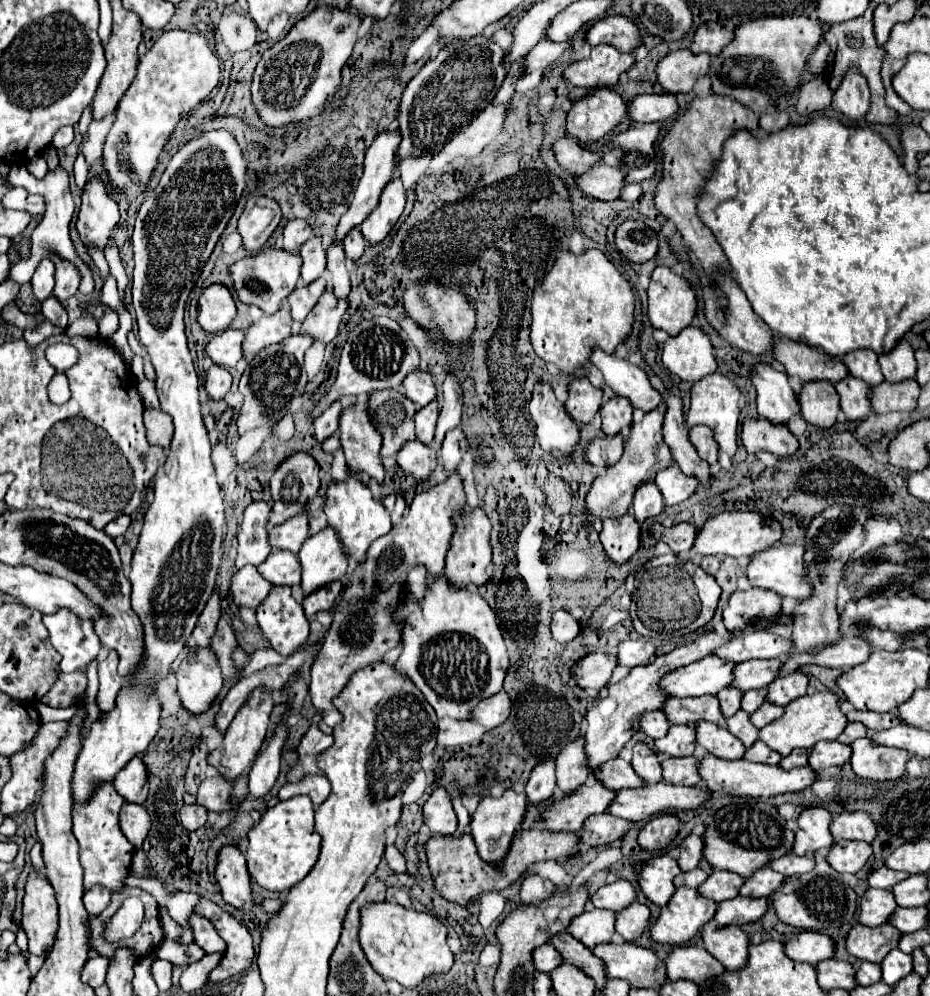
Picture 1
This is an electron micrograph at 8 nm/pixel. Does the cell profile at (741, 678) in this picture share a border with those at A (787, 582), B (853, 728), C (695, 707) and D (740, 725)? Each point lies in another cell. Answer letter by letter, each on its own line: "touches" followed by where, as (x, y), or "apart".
A: apart
B: apart
C: apart
D: apart

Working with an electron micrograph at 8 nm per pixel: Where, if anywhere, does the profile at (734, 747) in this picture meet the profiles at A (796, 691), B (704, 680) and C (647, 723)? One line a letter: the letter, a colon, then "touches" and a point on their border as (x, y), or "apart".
A: apart
B: apart
C: apart

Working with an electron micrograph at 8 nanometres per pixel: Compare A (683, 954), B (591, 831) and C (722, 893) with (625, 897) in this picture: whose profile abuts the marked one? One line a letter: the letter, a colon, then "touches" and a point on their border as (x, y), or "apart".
A: apart
B: apart
C: apart

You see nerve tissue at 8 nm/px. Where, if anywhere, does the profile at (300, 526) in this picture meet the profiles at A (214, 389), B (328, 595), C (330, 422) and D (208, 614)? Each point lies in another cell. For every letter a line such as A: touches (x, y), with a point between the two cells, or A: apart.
A: apart
B: apart
C: apart
D: apart

